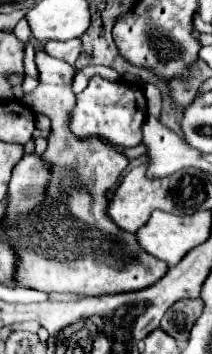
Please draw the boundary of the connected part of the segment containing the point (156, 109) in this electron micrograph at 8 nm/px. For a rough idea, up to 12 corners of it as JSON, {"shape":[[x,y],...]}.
{"shape":[[146,84],[148,114],[160,118],[160,90]]}

